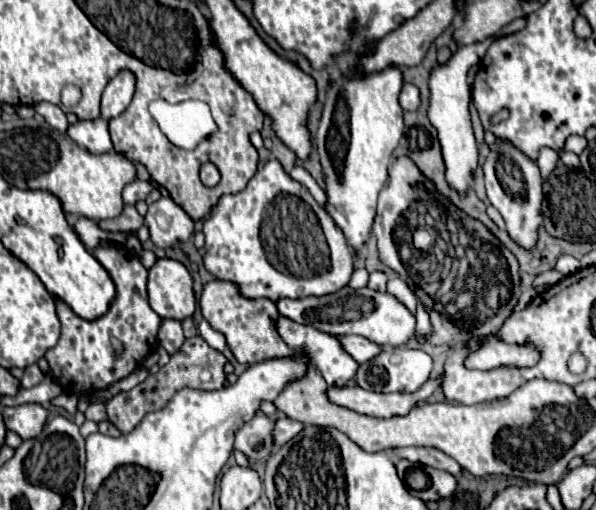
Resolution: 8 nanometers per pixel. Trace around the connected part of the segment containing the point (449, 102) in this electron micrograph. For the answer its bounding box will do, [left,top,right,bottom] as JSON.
[428,37,495,192]

